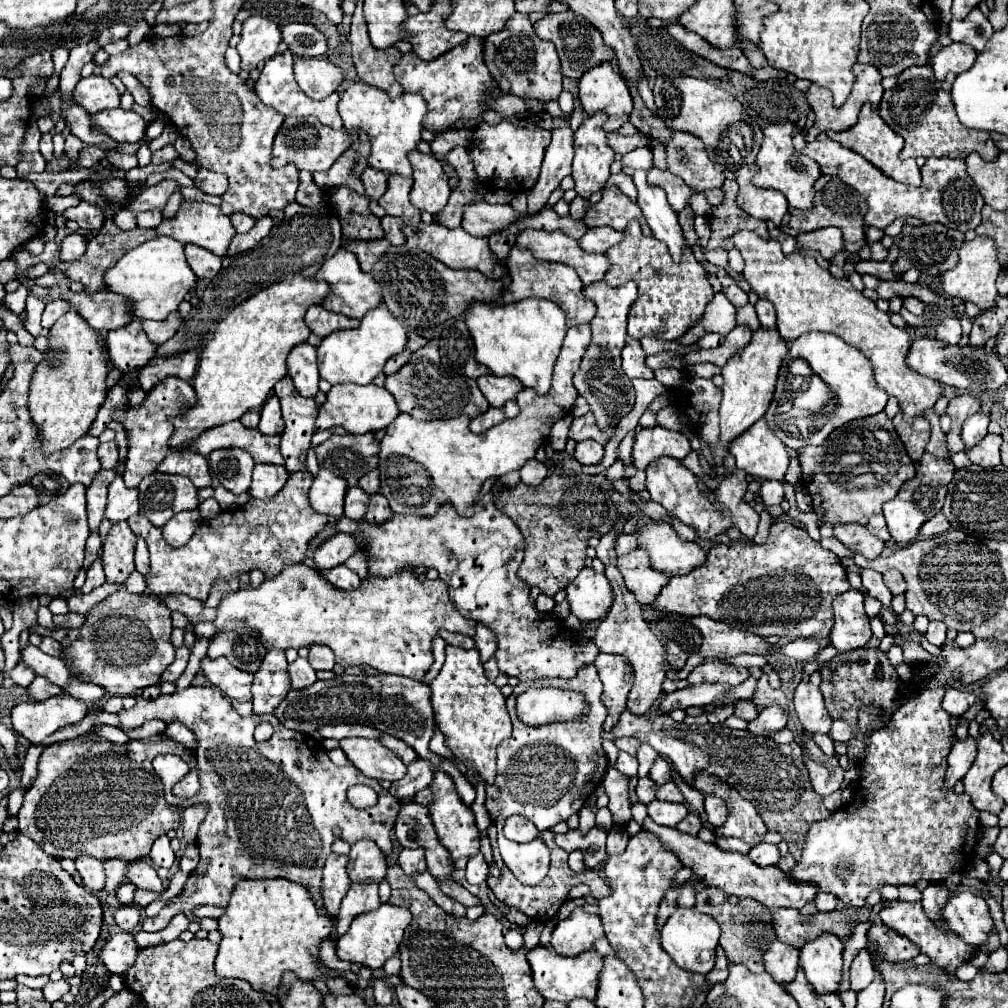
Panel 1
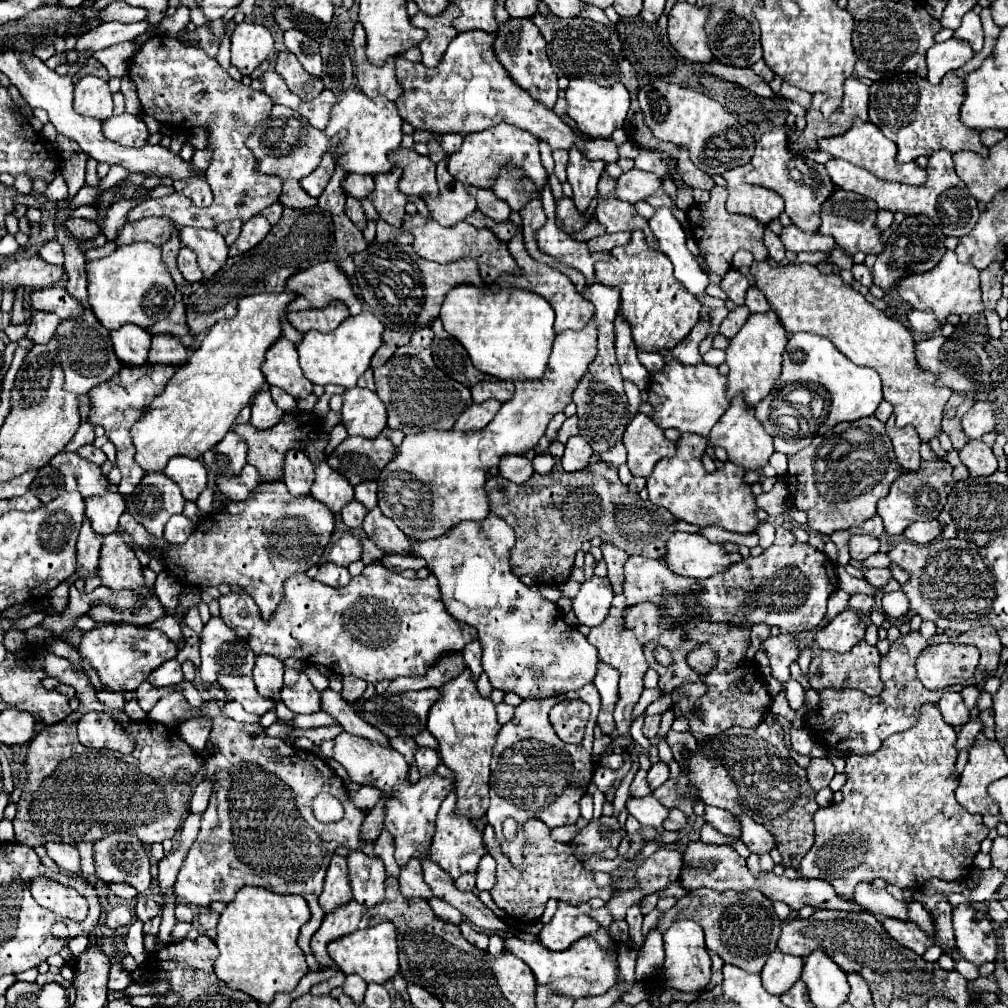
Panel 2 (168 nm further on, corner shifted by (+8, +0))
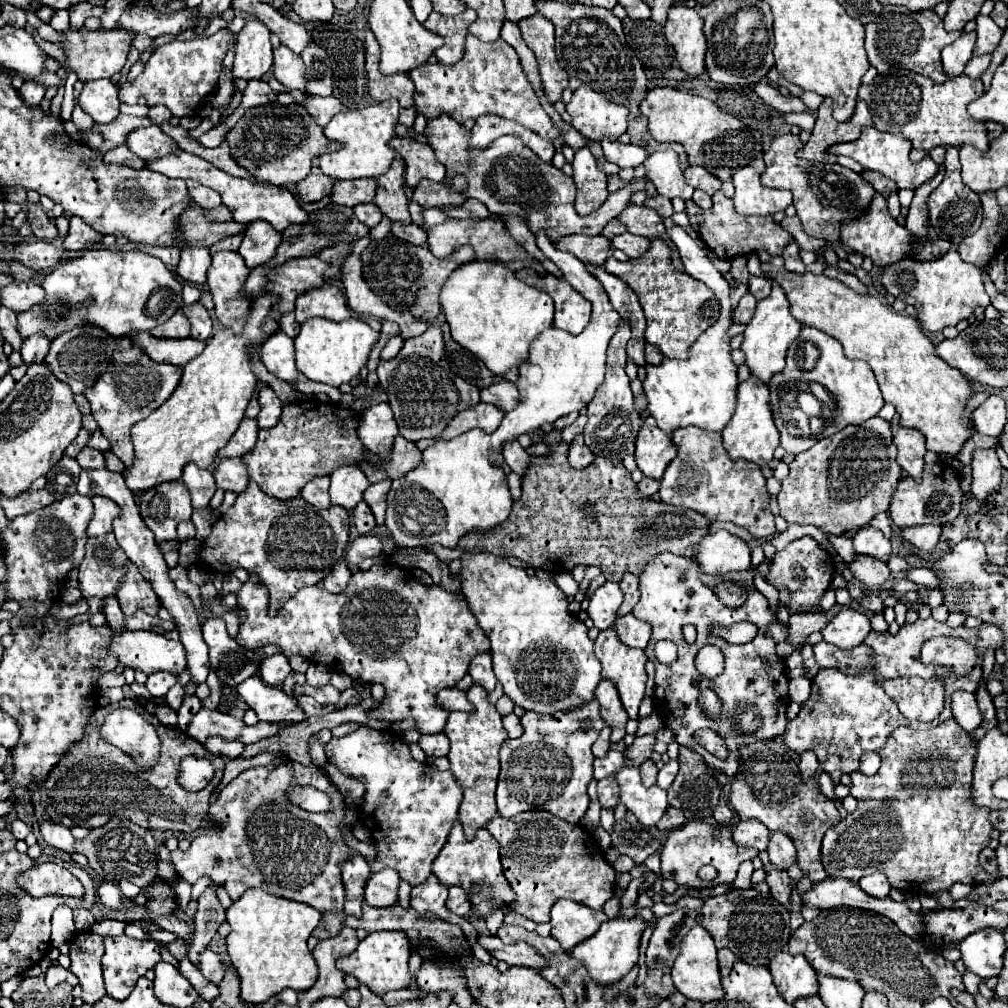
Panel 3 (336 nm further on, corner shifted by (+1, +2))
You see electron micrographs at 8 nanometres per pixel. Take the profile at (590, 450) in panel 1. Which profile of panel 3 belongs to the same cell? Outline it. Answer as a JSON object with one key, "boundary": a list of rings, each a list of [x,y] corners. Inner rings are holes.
{"boundary":[[[577,435],[571,443],[571,449],[569,449],[569,463],[571,467],[575,469],[583,469],[587,465],[591,465],[591,461],[595,459],[595,455],[591,453],[591,449],[583,443],[583,435]]]}

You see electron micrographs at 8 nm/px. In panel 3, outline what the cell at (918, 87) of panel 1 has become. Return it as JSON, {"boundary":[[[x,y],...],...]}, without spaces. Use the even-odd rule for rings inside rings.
{"boundary":[[[893,69],[887,73],[879,73],[871,85],[859,87],[859,99],[869,105],[873,115],[873,125],[879,131],[889,131],[891,135],[905,137],[913,143],[911,161],[919,163],[931,149],[939,145],[973,145],[979,151],[989,149],[987,129],[985,123],[973,121],[967,113],[967,105],[983,95],[981,79],[971,79],[967,75],[959,75],[947,79],[945,83],[935,83],[925,75],[907,71],[907,69]]]}

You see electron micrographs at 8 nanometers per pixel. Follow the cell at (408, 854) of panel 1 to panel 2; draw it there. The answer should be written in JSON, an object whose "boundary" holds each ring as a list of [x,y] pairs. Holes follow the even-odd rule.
{"boundary":[[[410,859],[408,867],[402,869],[400,873],[400,891],[404,893],[404,897],[420,897],[420,899],[430,899],[432,889],[424,883],[424,873],[422,873],[422,865],[418,859]]]}

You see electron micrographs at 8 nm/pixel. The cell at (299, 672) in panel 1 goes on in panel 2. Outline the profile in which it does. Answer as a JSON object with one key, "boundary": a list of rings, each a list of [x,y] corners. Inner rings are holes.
{"boundary":[[[300,673],[300,679],[294,687],[284,687],[280,691],[282,701],[286,703],[286,707],[294,713],[316,713],[320,709],[320,691],[316,691],[312,687],[312,683],[308,681],[308,677],[304,673]]]}

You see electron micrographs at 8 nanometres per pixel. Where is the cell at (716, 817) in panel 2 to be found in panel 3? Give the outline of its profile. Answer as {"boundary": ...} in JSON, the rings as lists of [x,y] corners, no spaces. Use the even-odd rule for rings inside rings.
{"boundary":[[[739,821],[733,825],[733,841],[763,851],[769,843],[769,829],[759,821]]]}

